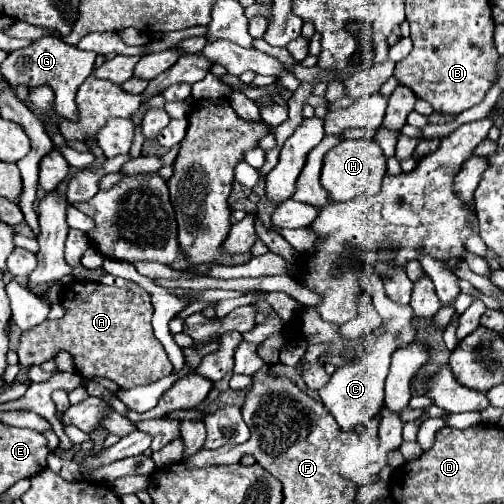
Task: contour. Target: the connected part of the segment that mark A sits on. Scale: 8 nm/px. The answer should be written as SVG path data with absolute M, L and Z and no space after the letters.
M74 280L72 284L64 284L60 292L60 304L64 306L64 316L60 320L46 320L20 336L18 344L18 356L22 366L30 364L42 364L48 360L54 360L58 352L68 352L74 360L76 372L84 378L108 378L112 380L120 390L128 390L134 386L150 384L154 380L160 380L168 374L172 374L172 364L164 352L164 346L158 342L158 338L152 332L152 304L150 295L144 290L139 291L118 288L100 284L100 282L82 282Z

